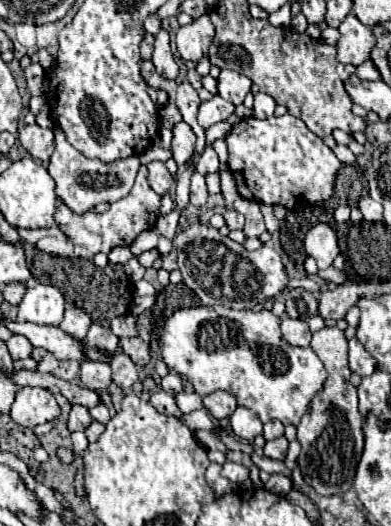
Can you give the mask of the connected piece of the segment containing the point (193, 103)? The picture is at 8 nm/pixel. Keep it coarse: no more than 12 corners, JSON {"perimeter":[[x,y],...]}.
{"perimeter":[[189,81],[179,83],[175,103],[183,121],[197,135],[195,155],[201,155],[205,131],[197,123],[201,101]]}

